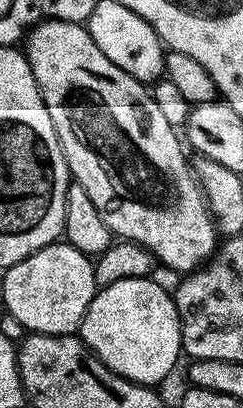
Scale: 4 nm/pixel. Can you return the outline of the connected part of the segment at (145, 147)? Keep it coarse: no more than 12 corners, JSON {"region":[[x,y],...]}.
{"region":[[84,23],[28,32],[68,174],[113,236],[218,246],[185,144]]}

